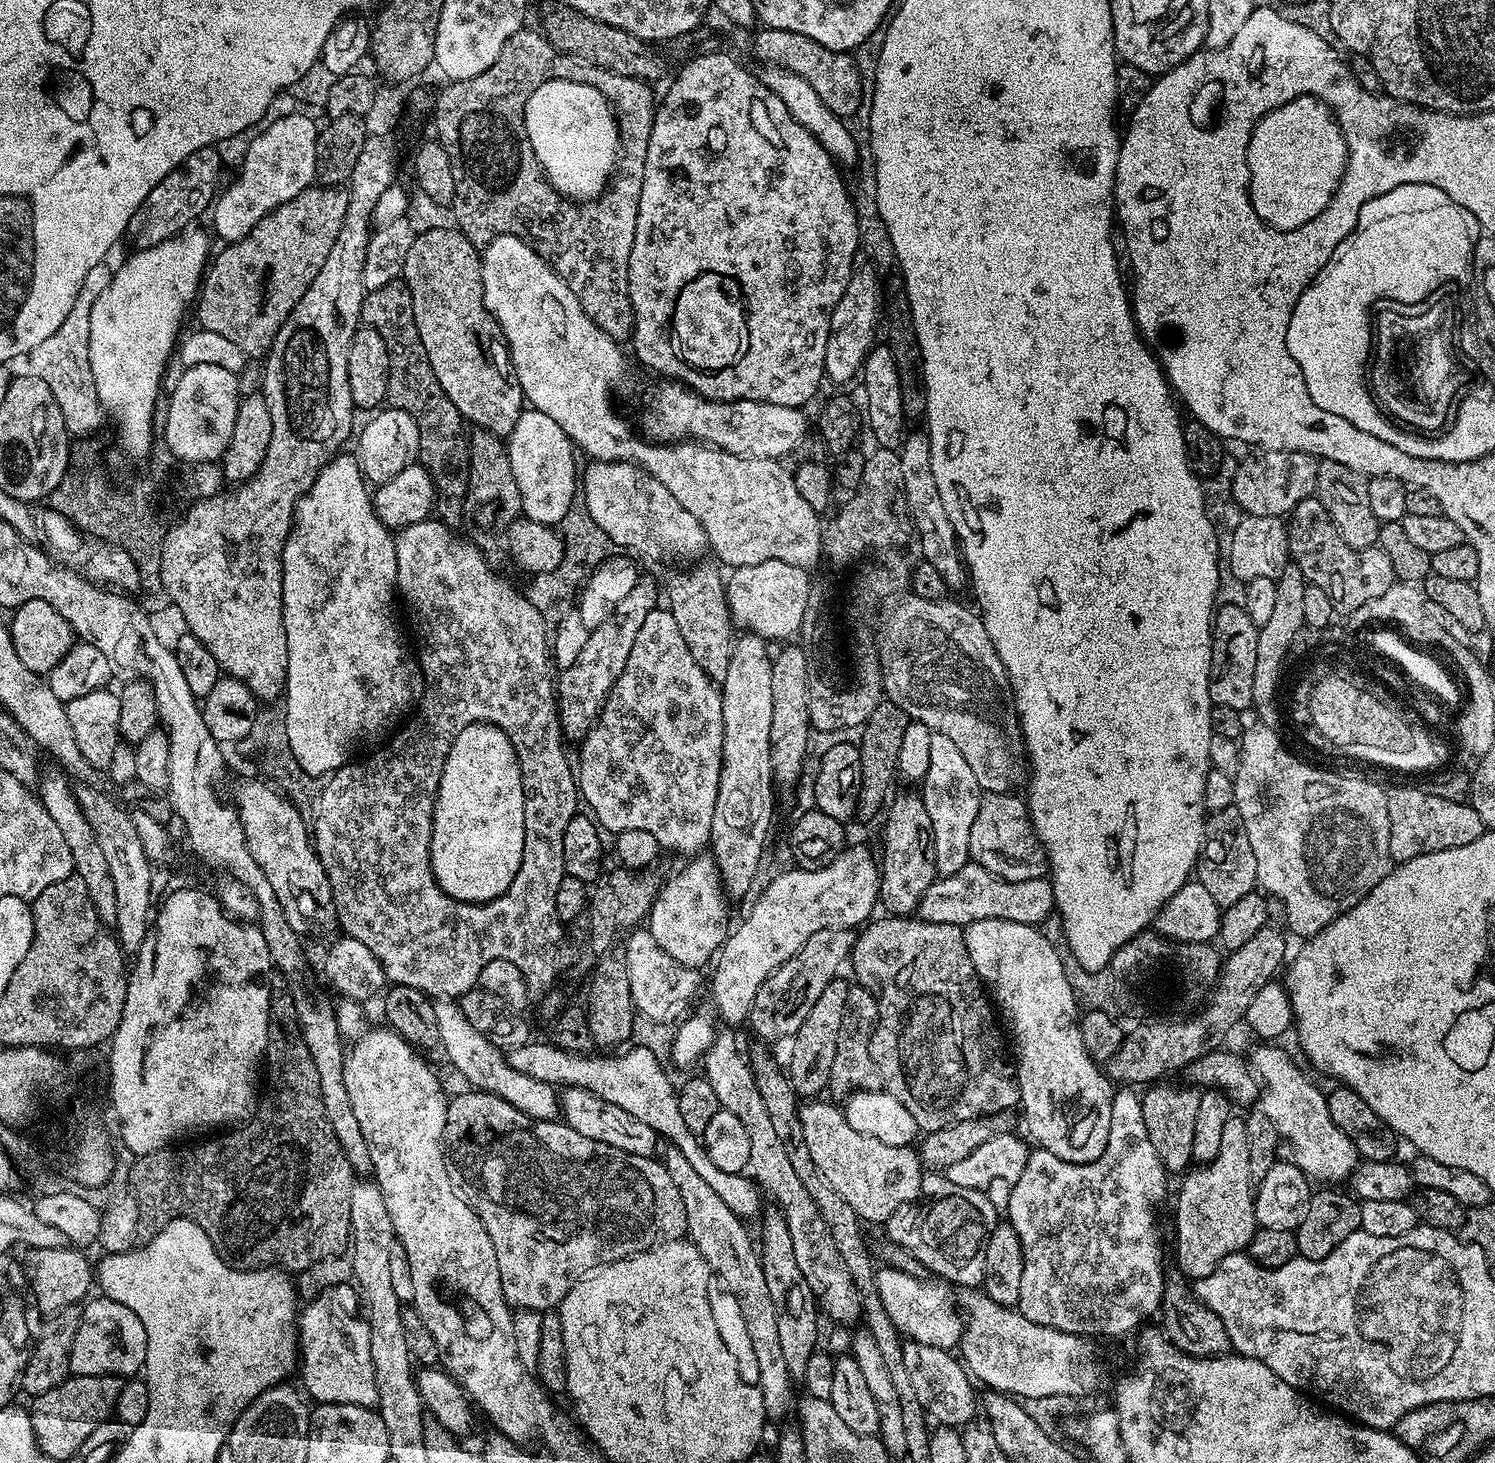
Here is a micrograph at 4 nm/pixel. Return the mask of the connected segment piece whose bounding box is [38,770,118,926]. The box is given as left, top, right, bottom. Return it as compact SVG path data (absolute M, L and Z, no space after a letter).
M55 771L46 774L44 772L39 777L38 795L44 803L44 809L50 814L50 818L58 822L58 830L62 830L62 838L66 838L66 846L70 846L75 875L81 876L86 882L86 890L90 890L90 902L94 902L94 910L98 910L105 925L115 925L118 902L114 899L114 878L110 878L110 866L106 863L102 846L98 844L94 826L90 826L86 814L76 800L73 785L68 785L69 777L63 771Z

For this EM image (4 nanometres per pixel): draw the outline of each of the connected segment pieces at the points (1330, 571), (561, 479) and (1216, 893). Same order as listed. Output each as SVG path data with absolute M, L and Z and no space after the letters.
M1309 498L1298 502L1298 506L1292 509L1286 520L1288 530L1288 555L1293 563L1302 570L1305 580L1309 584L1326 590L1326 594L1332 597L1333 607L1340 608L1344 600L1340 595L1344 591L1352 592L1356 588L1356 576L1364 580L1367 576L1376 576L1384 580L1385 585L1397 583L1394 574L1394 566L1390 566L1390 558L1379 546L1375 548L1358 549L1354 546L1346 546L1342 542L1342 534L1334 526L1330 514L1326 514L1326 506L1315 498Z
M525 410L518 422L514 422L512 433L506 437L506 447L514 478L518 478L523 515L539 524L559 526L578 496L577 453L566 430L562 430L562 426L558 426L550 414Z
M1235 806L1218 810L1207 817L1204 826L1204 845L1194 869L1195 879L1214 897L1221 909L1250 894L1256 887L1256 863L1254 849L1250 846L1250 834L1246 834L1246 822Z

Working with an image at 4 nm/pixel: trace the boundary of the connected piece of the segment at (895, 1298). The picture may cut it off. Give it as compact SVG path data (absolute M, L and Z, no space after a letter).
M891 1266L881 1267L876 1273L882 1306L901 1337L935 1348L955 1349L964 1335L964 1320L958 1311L957 1301L947 1292L949 1289L943 1283L927 1284L926 1281Z

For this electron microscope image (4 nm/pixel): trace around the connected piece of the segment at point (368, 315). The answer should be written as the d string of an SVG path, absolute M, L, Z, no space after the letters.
M397 278L386 282L386 286L371 289L362 302L360 319L367 327L378 330L378 334L382 334L382 342L386 342L386 350L390 354L387 403L398 410L406 410L406 414L414 418L420 435L419 463L428 469L432 479L436 481L436 494L439 499L437 499L435 511L445 524L456 526L456 523L461 523L462 520L464 495L468 493L468 475L470 474L468 436L466 431L464 432L466 421L454 406L454 402L446 398L446 390L442 390L438 378L434 378L434 366L430 366L430 358L426 358L426 346L422 346L422 334L418 334L418 326L414 322L414 298L410 298L408 285L403 279Z

